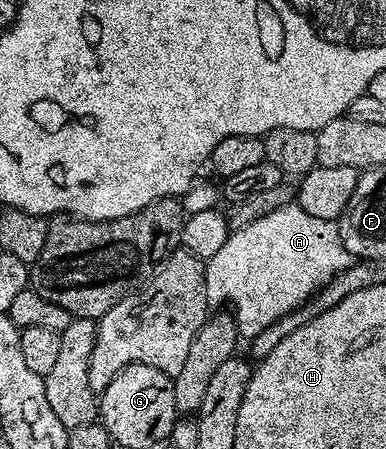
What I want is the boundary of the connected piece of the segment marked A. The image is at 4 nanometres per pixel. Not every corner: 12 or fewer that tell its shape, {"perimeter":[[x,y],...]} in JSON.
{"perimeter":[[287,205],[205,260],[249,341],[352,257],[337,222]]}

